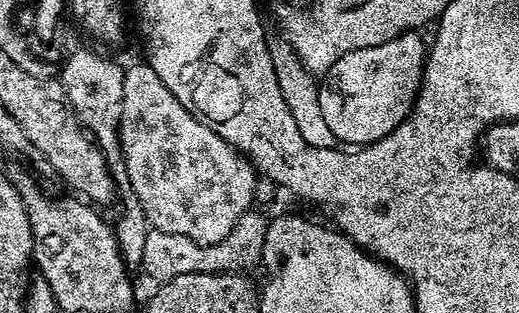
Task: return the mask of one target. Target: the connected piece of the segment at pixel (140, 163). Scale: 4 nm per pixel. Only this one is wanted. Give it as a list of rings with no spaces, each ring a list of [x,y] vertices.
[[[146,64],[140,66],[128,66],[124,71],[124,83],[122,84],[122,116],[120,117],[120,141],[118,150],[124,153],[124,170],[128,173],[128,182],[131,193],[135,194],[136,199],[140,202],[141,209],[148,218],[148,225],[151,229],[161,230],[162,232],[170,232],[178,236],[186,236],[190,240],[194,240],[200,246],[212,246],[215,242],[220,242],[234,228],[234,224],[248,210],[253,209],[254,202],[252,197],[256,194],[256,181],[258,175],[251,162],[247,158],[236,153],[236,150],[226,140],[222,140],[222,136],[218,136],[212,131],[212,127],[207,122],[201,120],[193,111],[187,108],[176,99],[170,92],[170,88],[166,88],[166,84],[162,84],[162,80],[158,80],[158,72],[154,72],[154,68],[150,68]]]

